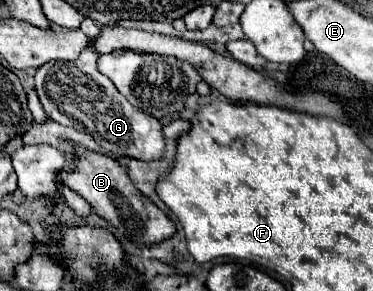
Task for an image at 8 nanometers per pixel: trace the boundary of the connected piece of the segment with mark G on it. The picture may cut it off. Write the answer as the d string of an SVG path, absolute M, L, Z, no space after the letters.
M84 49L68 67L54 67L54 61L42 65L36 71L36 93L44 111L60 125L92 135L92 139L112 155L128 155L144 161L160 157L164 151L162 125L152 115L132 107L118 89L112 87L110 79L98 73L96 59L98 55L92 49Z

